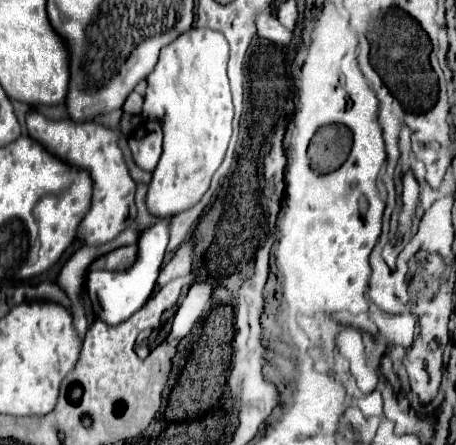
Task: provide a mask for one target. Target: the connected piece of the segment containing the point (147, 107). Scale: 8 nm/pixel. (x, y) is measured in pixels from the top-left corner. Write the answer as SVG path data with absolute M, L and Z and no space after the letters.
M192 27L160 51L160 59L148 75L141 116L146 121L160 121L164 129L164 151L146 193L146 207L154 217L194 207L208 191L212 175L226 155L234 117L226 63L226 37L214 29Z

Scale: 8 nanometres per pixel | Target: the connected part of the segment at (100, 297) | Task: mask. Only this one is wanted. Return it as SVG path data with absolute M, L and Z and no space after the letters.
M158 219L154 225L150 225L150 229L146 231L142 229L138 237L138 257L130 269L124 271L102 269L102 271L92 271L88 275L88 283L86 283L88 297L92 301L92 309L98 319L102 319L108 325L118 325L146 303L146 299L154 291L168 239L170 239L170 219Z

